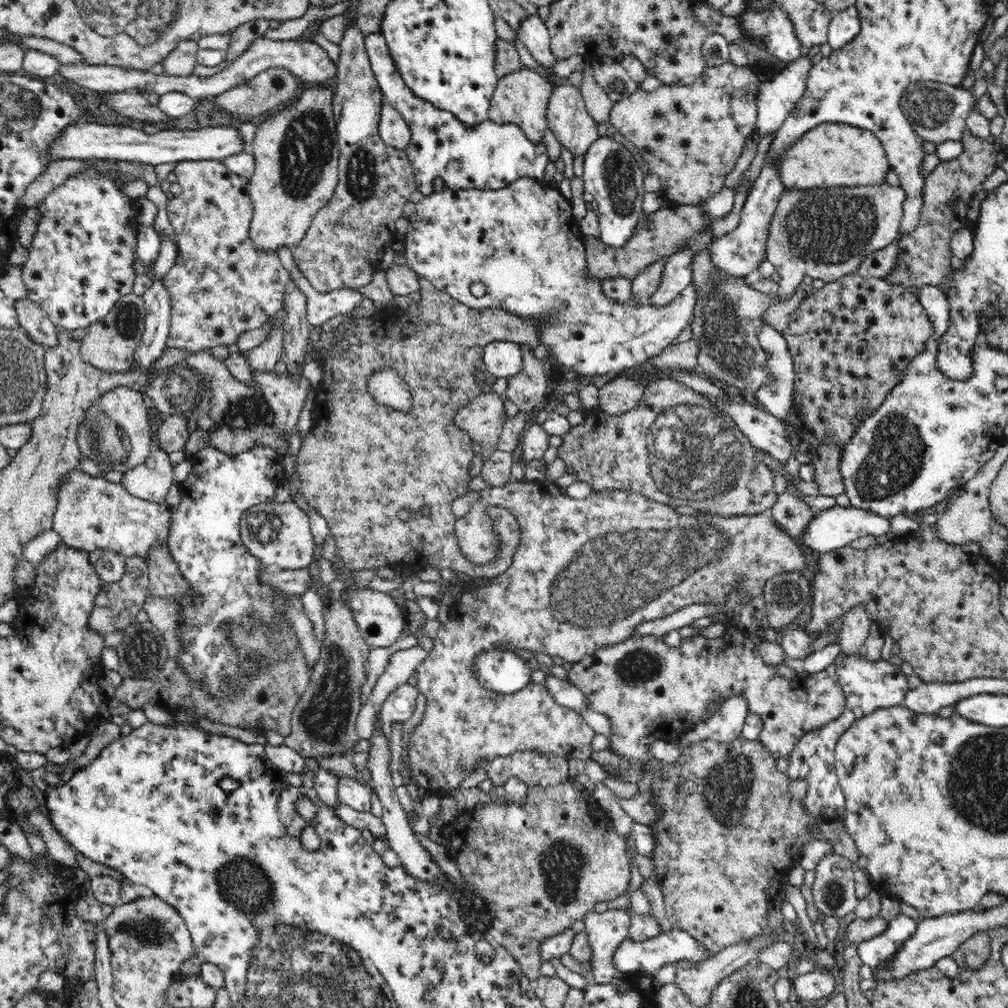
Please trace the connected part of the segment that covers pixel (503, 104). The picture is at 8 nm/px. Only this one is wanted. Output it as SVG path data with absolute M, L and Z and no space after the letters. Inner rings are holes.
M522 67L519 71L508 73L499 79L491 98L488 119L498 124L514 124L535 145L544 144L545 131L548 128L547 106L555 87L538 73Z

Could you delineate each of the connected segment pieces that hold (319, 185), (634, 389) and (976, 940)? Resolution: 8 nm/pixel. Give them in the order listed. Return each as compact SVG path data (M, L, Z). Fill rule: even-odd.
M305 86L294 104L258 126L251 151L255 168L249 178L253 217L248 230L256 251L277 254L282 247L296 247L313 216L333 197L339 181L339 142L332 100L330 88Z
M618 376L598 390L599 407L606 414L620 416L642 400L647 382L643 378Z
M976 930L972 935L950 957L960 968L976 970L990 957L990 938L984 930Z

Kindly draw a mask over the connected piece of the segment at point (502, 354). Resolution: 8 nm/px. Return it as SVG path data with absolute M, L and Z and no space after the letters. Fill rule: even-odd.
M488 341L481 355L483 367L496 379L515 376L523 366L521 348L514 342Z

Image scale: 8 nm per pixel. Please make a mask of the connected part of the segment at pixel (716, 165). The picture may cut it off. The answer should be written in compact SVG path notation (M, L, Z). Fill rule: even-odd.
M730 62L714 68L706 67L696 82L688 86L661 84L654 92L639 88L633 95L613 104L608 116L609 124L637 148L640 160L660 177L663 192L668 198L680 205L699 204L722 190L724 180L744 150L746 139L756 132L760 83L754 71L750 71L750 66L738 67Z

